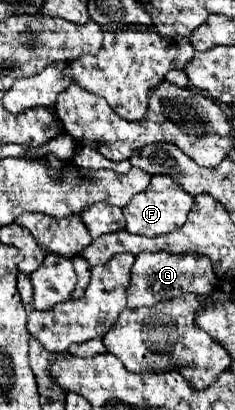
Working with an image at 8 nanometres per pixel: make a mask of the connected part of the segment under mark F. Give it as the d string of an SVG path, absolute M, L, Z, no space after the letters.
M156 175L152 177L148 189L144 193L138 193L132 197L132 201L124 207L126 217L126 231L138 233L138 235L164 235L170 233L186 223L186 215L192 207L194 199L188 197L188 193L182 193L180 185L176 185L170 177Z

